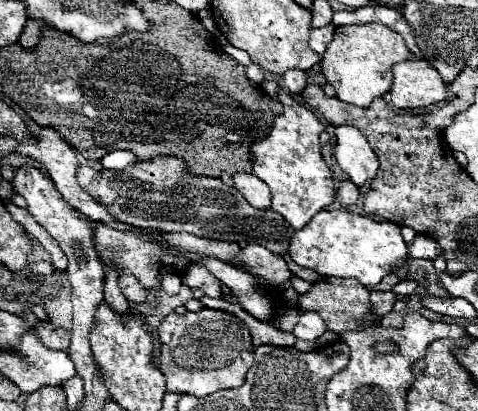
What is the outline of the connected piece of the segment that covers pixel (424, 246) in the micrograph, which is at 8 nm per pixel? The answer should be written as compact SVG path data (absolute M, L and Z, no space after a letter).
M416 234L414 242L408 246L408 258L406 258L406 264L408 260L414 260L414 258L428 258L428 260L434 260L436 256L442 254L442 248L438 246L438 242L434 242L434 238L428 238L424 234Z

